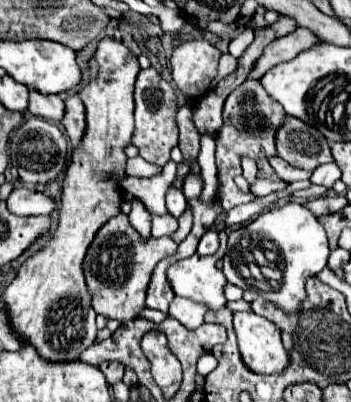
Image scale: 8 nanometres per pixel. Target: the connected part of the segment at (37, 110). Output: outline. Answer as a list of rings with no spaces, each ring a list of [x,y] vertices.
[[[31,90],[31,100],[27,108],[33,116],[59,122],[63,118],[63,100],[59,94],[41,94],[39,90]]]

